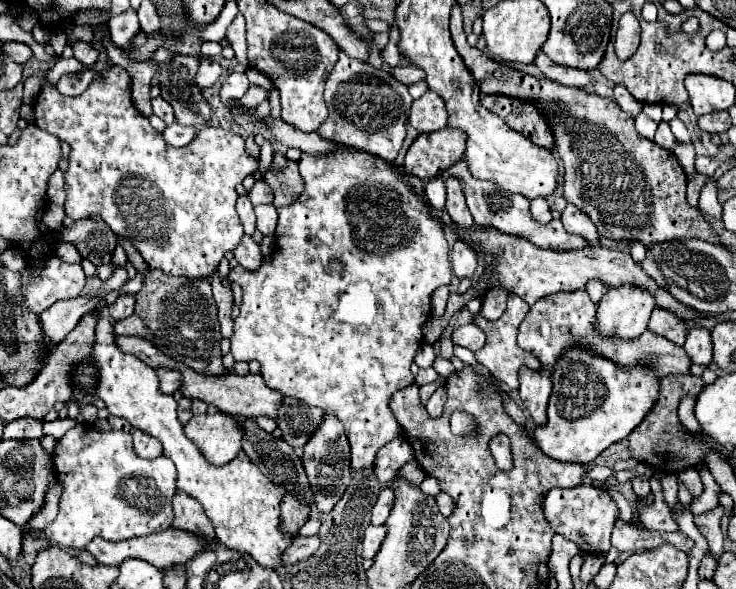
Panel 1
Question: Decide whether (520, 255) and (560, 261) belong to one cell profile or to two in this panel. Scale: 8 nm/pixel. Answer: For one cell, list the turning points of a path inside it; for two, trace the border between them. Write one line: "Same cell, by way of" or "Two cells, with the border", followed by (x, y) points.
Same cell, by way of (540, 255)

